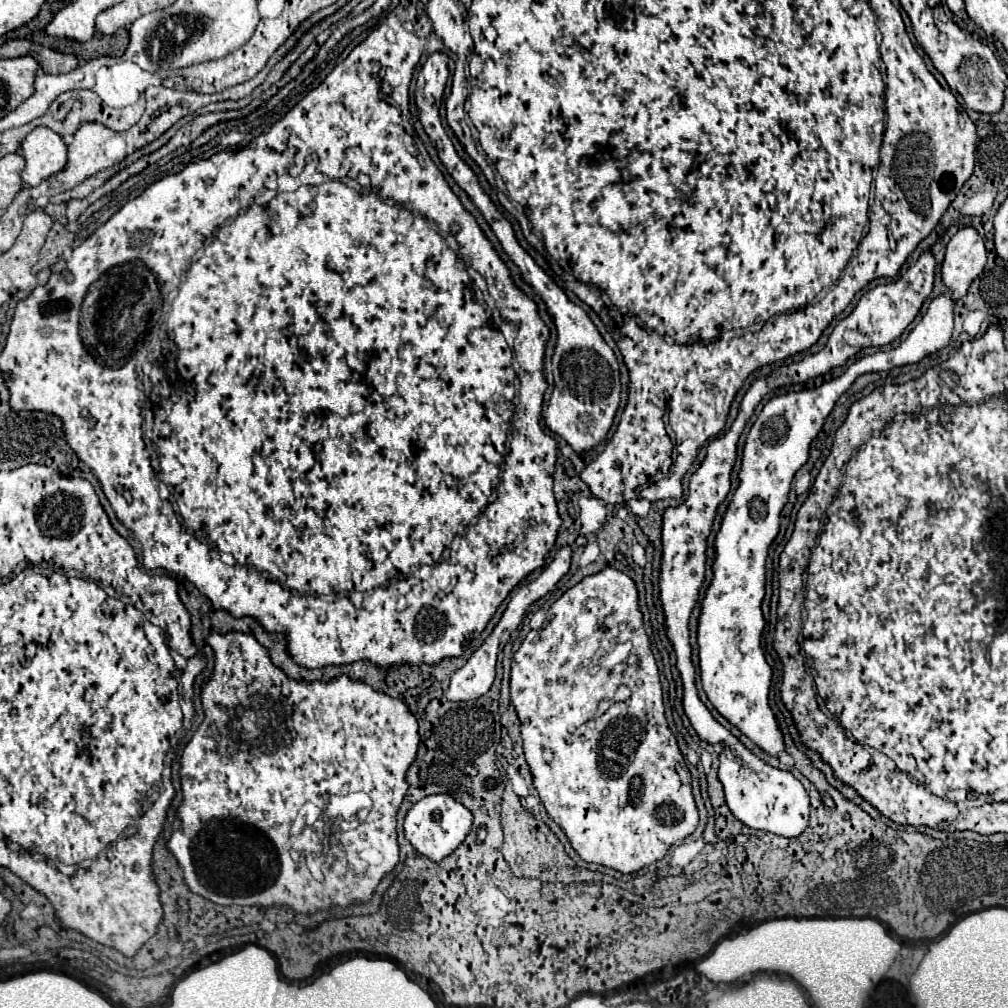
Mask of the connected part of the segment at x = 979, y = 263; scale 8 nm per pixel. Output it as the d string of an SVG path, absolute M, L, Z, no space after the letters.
M962 227L948 243L942 263L942 281L952 291L952 299L966 295L970 283L986 265L984 239L974 227Z

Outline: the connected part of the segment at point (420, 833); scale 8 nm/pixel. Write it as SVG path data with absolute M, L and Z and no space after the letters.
M428 795L408 811L404 821L404 835L418 853L430 857L432 861L440 861L462 845L462 841L470 833L472 819L472 811L464 807L460 801L456 801L452 795Z

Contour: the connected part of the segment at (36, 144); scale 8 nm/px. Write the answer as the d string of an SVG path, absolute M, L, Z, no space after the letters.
M36 127L30 131L22 141L20 153L26 159L22 171L22 181L26 185L38 185L66 165L66 143L48 127Z

